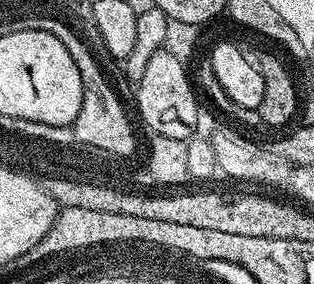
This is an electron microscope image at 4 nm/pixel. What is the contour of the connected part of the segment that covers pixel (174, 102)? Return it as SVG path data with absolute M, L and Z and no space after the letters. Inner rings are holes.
M165 49L158 51L152 57L152 61L148 61L148 66L144 68L144 81L140 81L136 85L138 91L138 111L142 114L142 119L151 127L154 135L163 135L168 138L178 138L189 140L195 134L194 131L198 127L198 99L194 96L196 93L195 84L190 84L190 79L186 76L187 64L183 60L172 57L172 53L168 53Z

